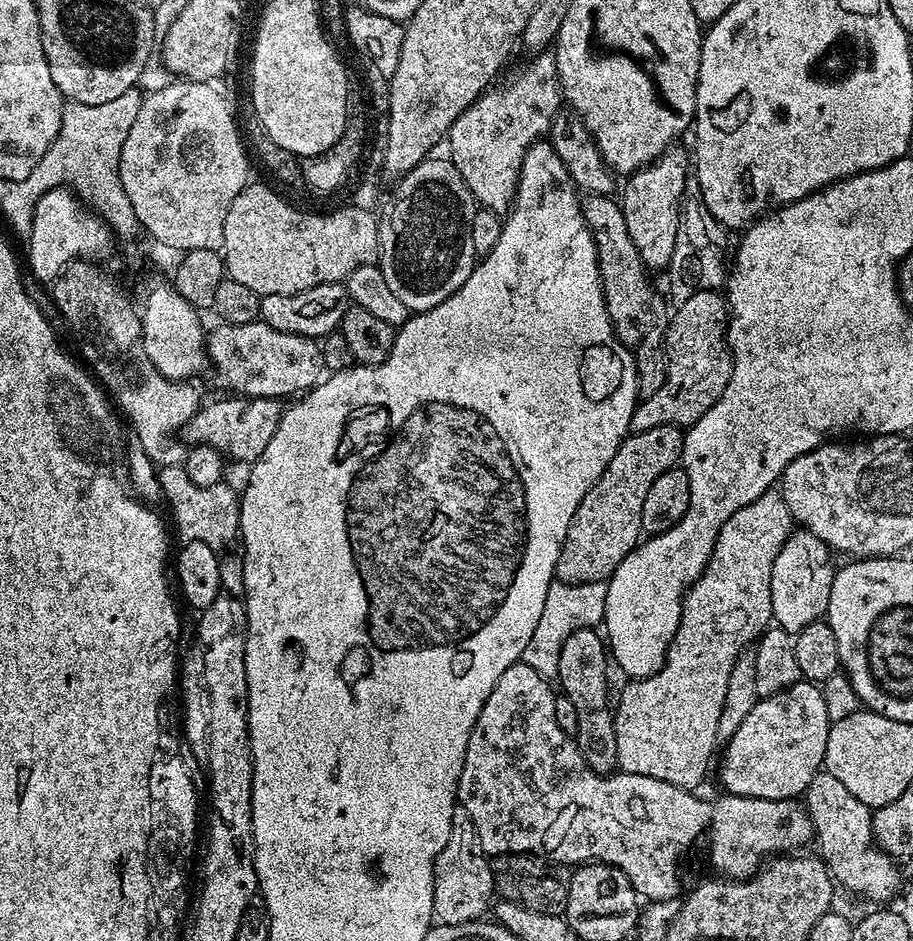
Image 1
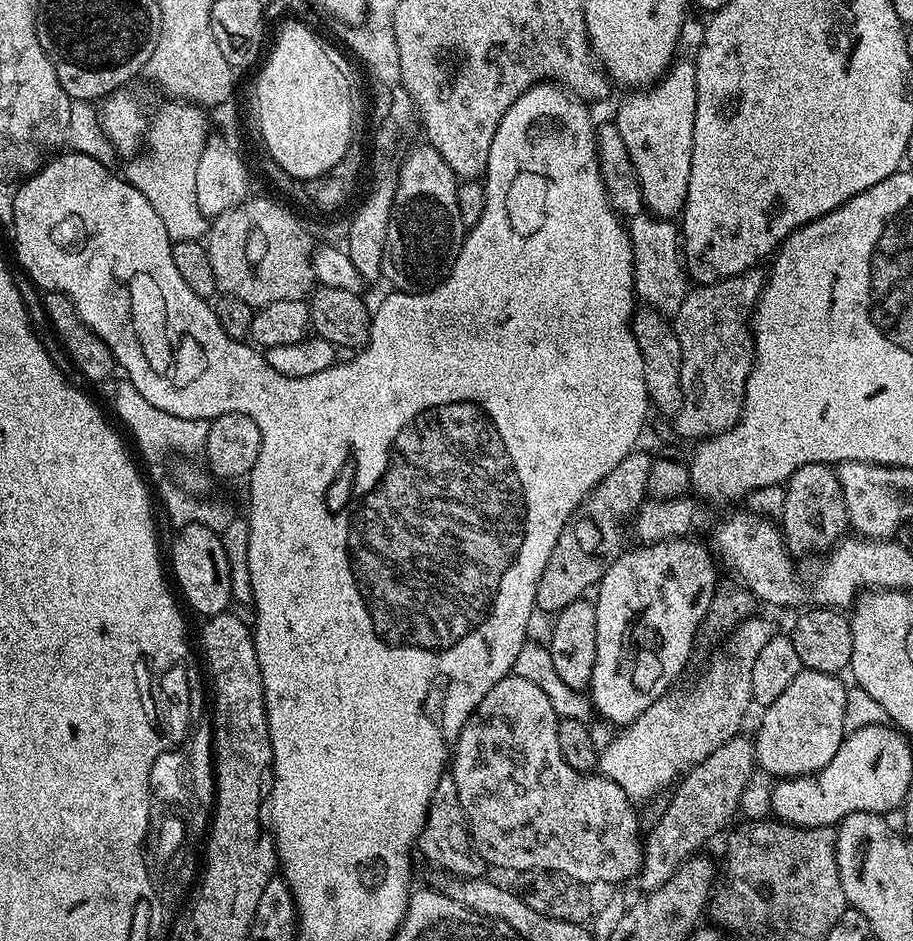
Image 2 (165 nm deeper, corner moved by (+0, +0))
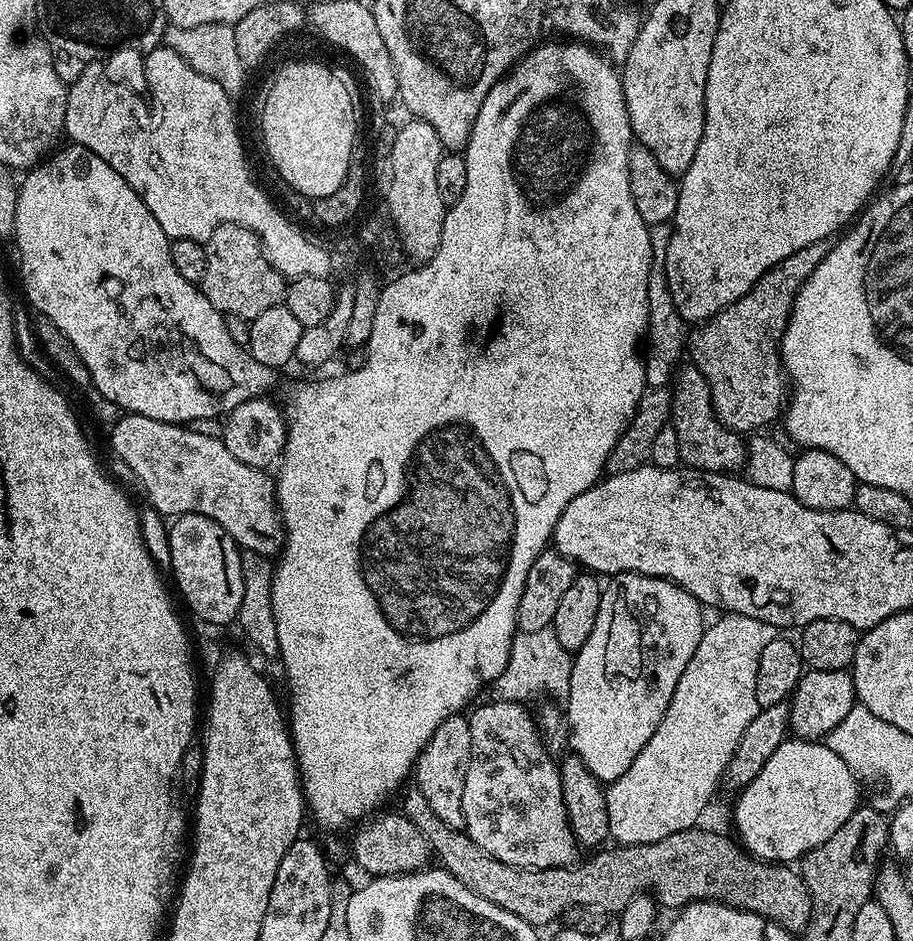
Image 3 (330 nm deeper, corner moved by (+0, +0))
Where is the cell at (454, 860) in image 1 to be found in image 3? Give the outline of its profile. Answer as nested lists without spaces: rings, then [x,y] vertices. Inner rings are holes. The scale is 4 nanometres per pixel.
[[[461,714],[446,718],[438,730],[426,742],[426,746],[416,759],[414,787],[426,798],[430,810],[451,828],[463,829],[462,789],[466,786],[466,770],[470,766],[470,726],[468,716]]]

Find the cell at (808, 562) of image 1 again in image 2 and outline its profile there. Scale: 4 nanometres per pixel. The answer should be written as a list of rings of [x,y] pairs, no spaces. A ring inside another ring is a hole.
[[[807,464],[783,485],[784,505],[778,518],[778,527],[784,534],[784,545],[796,558],[823,554],[839,544],[849,531],[846,502],[840,493],[836,468],[831,464]]]

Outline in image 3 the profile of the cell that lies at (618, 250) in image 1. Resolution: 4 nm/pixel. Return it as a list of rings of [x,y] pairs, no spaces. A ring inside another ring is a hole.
[[[695,366],[687,367],[684,369],[681,367],[675,373],[672,392],[670,426],[678,434],[680,459],[687,467],[695,468],[697,472],[739,473],[748,456],[745,437],[741,433],[731,432],[729,428],[724,427],[716,416],[706,378],[702,378],[702,374]]]

